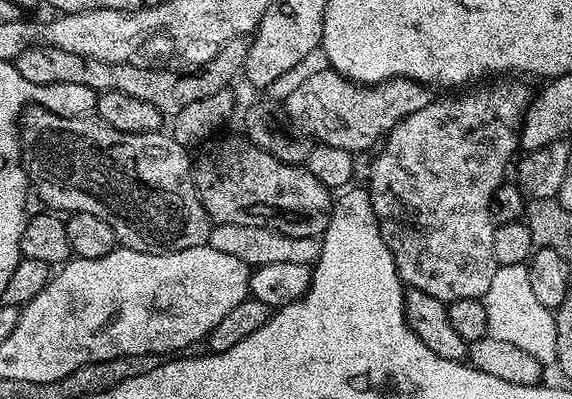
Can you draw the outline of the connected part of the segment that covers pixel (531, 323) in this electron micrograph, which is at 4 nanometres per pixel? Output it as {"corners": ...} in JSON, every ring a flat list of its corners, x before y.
{"corners":[[526,263,516,265,495,266,492,285,488,285,486,294,481,301,484,313,488,315,487,336,496,341,508,341,508,345,516,345,516,349,524,349,536,361,543,365,553,364,554,336,546,333,542,335,542,319,549,320,552,315,551,308,540,305,534,296,532,281,528,281,529,266]]}

